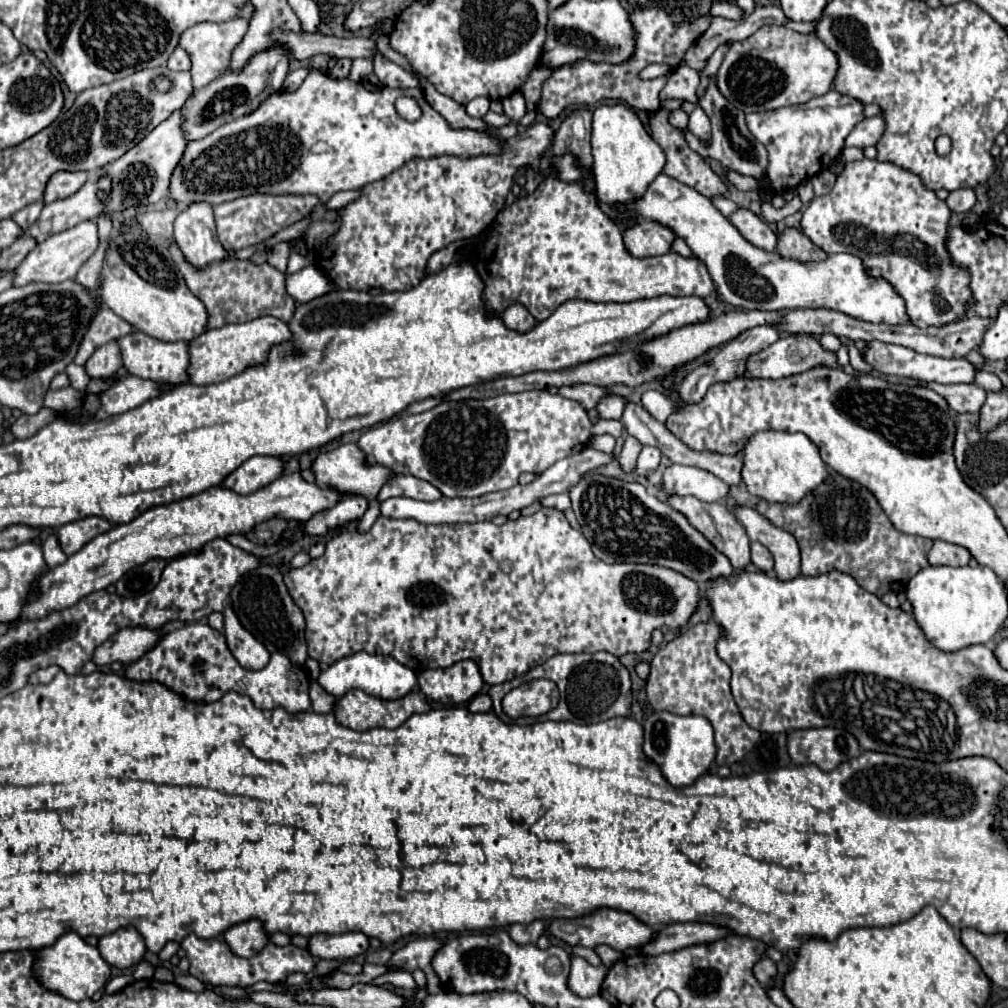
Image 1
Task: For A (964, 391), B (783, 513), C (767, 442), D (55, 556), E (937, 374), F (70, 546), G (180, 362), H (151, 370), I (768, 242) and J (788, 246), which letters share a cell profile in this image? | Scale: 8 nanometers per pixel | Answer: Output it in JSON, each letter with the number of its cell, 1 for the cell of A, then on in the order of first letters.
{"A":1,"B":2,"C":3,"D":4,"E":5,"F":6,"G":7,"H":7,"I":8,"J":9}

